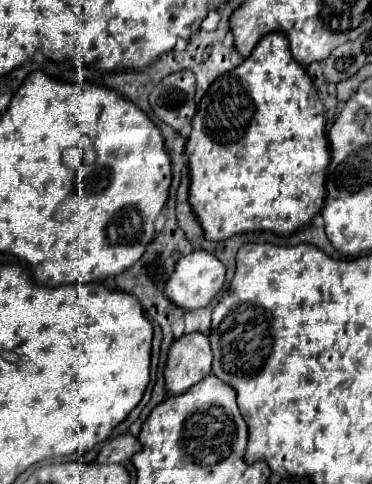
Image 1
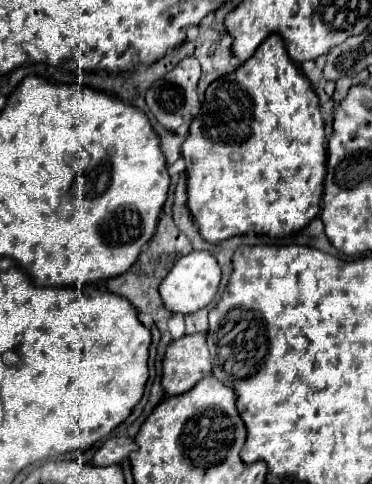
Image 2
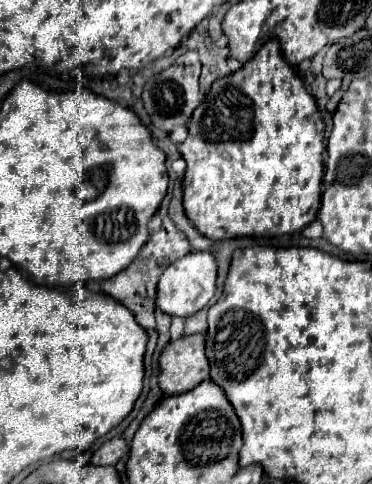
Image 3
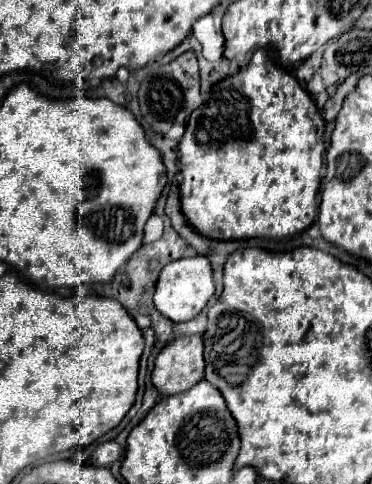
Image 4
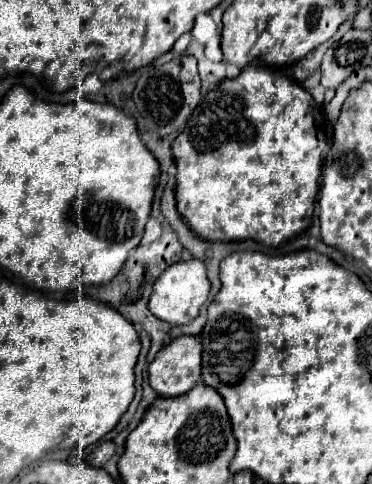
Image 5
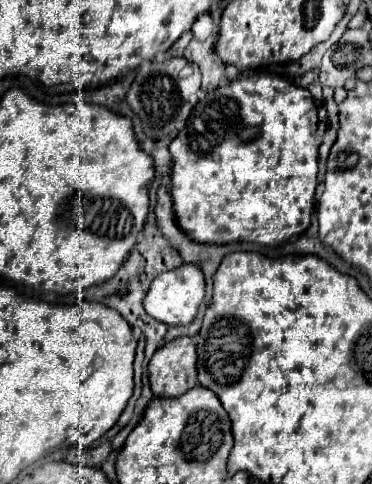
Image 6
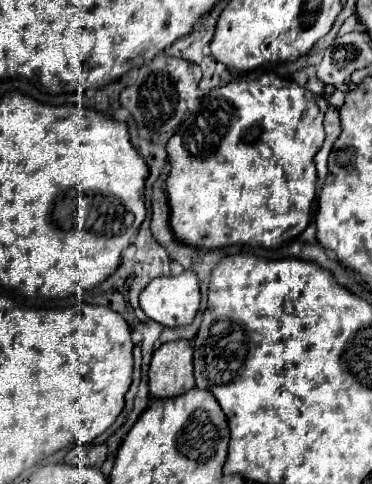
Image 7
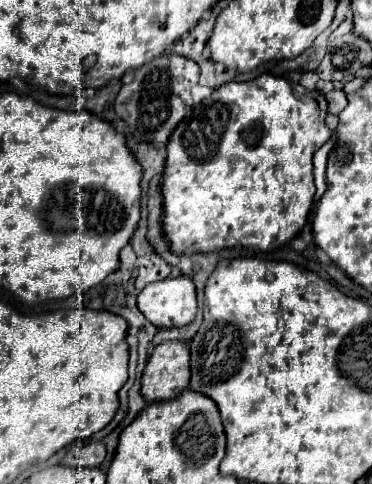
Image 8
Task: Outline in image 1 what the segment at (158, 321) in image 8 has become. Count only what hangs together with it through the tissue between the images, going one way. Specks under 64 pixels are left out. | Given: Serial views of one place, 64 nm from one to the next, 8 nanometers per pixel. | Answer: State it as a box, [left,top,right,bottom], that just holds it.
[164,250,226,310]

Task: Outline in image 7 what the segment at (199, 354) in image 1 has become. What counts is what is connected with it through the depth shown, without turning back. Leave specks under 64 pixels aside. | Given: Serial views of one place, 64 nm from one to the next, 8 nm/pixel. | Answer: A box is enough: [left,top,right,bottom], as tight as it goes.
[148,340,194,398]

